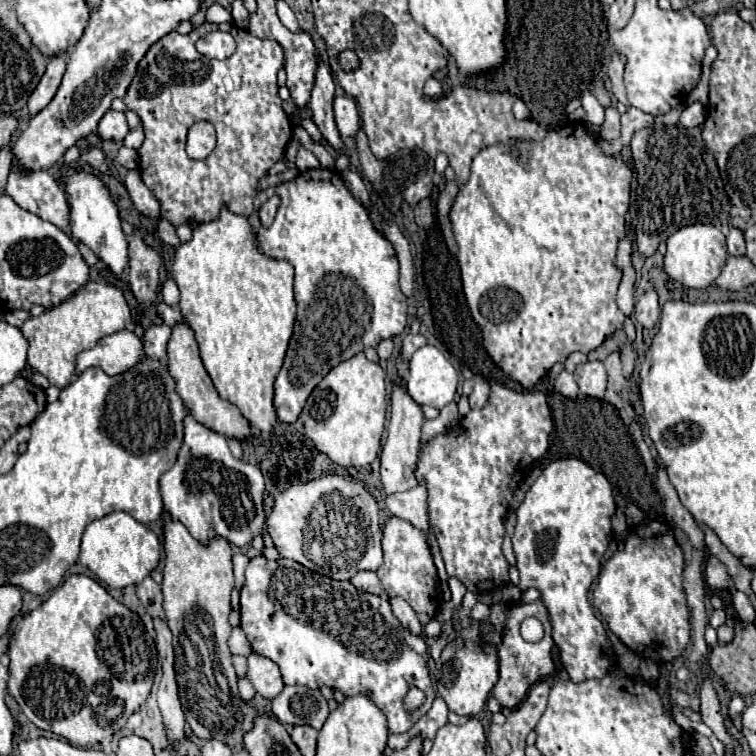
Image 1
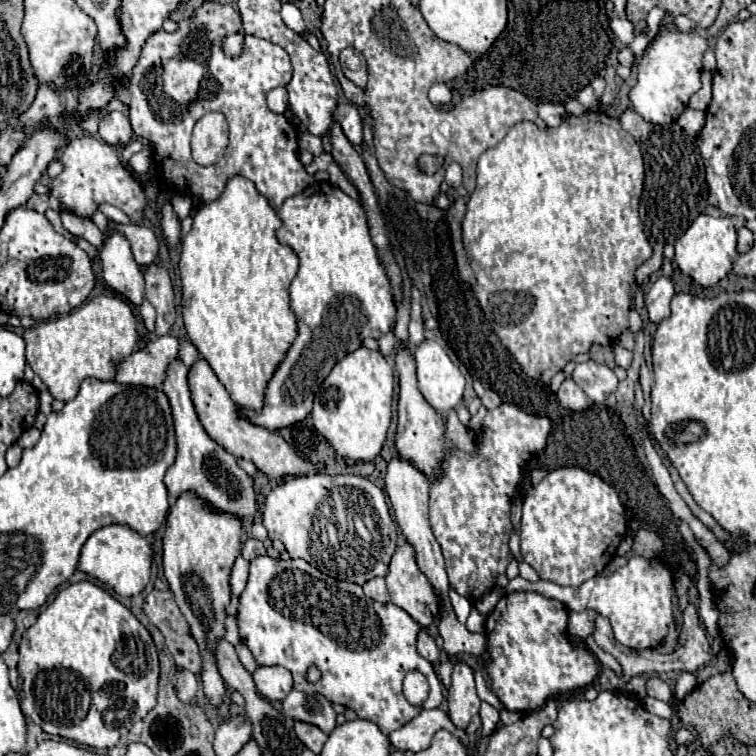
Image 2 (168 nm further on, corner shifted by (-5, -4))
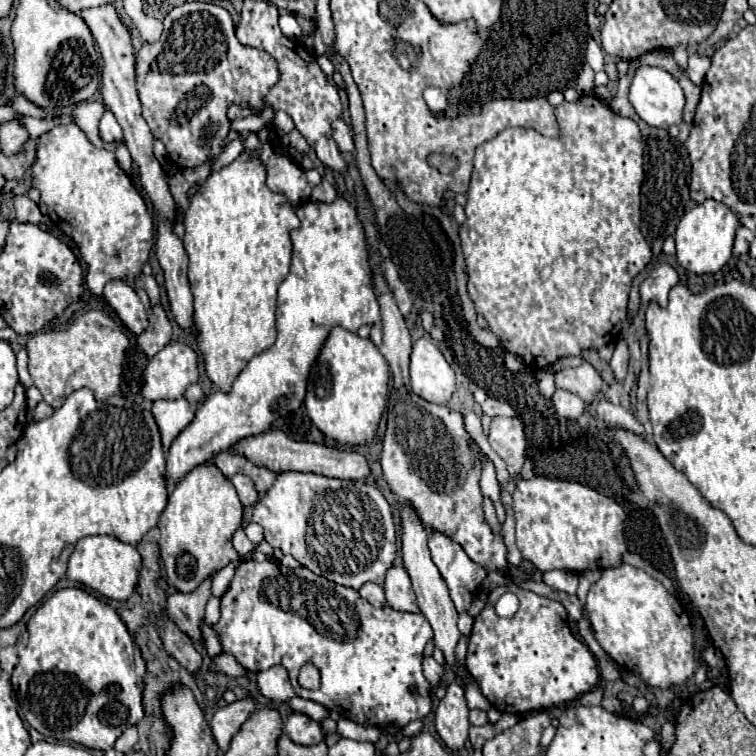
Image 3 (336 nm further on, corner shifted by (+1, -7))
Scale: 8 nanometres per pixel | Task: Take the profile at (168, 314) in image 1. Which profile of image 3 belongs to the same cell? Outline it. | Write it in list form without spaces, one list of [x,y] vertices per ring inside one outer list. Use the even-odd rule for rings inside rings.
[[[196,383],[196,385],[190,385],[188,391],[186,391],[186,399],[188,399],[188,403],[190,403],[192,407],[198,407],[198,403],[204,399],[202,387],[200,387],[198,383]]]

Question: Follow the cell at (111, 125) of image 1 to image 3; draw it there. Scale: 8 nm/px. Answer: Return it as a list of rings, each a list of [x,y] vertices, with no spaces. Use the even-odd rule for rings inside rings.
[[[106,111],[100,119],[100,139],[106,141],[106,143],[114,143],[114,141],[122,141],[122,131],[120,131],[120,125],[116,121],[116,117]]]

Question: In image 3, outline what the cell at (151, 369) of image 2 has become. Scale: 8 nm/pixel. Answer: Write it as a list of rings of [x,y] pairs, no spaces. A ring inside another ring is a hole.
[[[170,343],[148,363],[144,379],[146,399],[180,399],[198,381],[198,355],[184,343]]]

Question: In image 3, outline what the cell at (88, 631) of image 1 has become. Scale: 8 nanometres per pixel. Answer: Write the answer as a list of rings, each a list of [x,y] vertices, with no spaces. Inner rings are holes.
[[[68,587],[68,589],[58,589],[56,593],[52,593],[38,609],[36,613],[30,617],[26,630],[20,635],[17,648],[20,649],[18,653],[18,665],[14,667],[14,673],[12,673],[12,685],[16,687],[16,695],[18,695],[18,703],[20,703],[20,717],[24,721],[30,723],[30,727],[34,727],[36,731],[40,731],[42,735],[46,737],[54,737],[58,741],[76,741],[76,743],[82,743],[90,749],[98,749],[98,751],[106,751],[114,745],[114,741],[122,735],[122,731],[130,725],[136,725],[142,717],[144,717],[144,709],[142,709],[142,689],[144,689],[144,673],[146,673],[146,665],[144,665],[144,659],[132,639],[132,635],[128,633],[126,625],[122,623],[122,619],[118,617],[118,613],[102,603],[100,599],[96,599],[94,595],[86,593],[84,589],[78,589],[78,587]],[[40,647],[44,649],[44,667],[42,667],[42,675],[40,675]]]

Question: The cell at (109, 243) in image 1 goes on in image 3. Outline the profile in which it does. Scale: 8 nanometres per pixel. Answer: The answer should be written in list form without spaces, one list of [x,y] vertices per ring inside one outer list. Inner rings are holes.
[[[110,281],[104,289],[104,297],[110,303],[110,307],[116,311],[122,325],[130,333],[142,335],[146,331],[148,315],[146,315],[146,309],[144,309],[140,297],[136,295],[136,291],[132,289],[130,283]]]

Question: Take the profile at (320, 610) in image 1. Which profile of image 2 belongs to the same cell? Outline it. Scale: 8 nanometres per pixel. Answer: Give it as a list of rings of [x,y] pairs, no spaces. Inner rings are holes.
[[[258,556],[250,560],[250,578],[246,590],[240,596],[238,608],[238,628],[240,640],[250,648],[258,666],[284,666],[294,676],[294,688],[300,692],[320,692],[330,702],[338,702],[352,708],[358,718],[368,718],[378,722],[384,734],[390,734],[412,718],[420,710],[438,708],[444,694],[442,682],[434,672],[434,666],[416,652],[416,634],[422,630],[402,608],[392,602],[376,602],[362,592],[362,586],[340,582],[312,568],[304,560],[272,560],[270,556]],[[310,666],[318,666],[320,682],[310,684],[306,672]],[[410,670],[418,670],[426,676],[430,684],[430,694],[422,706],[410,704],[402,694],[402,680]]]

